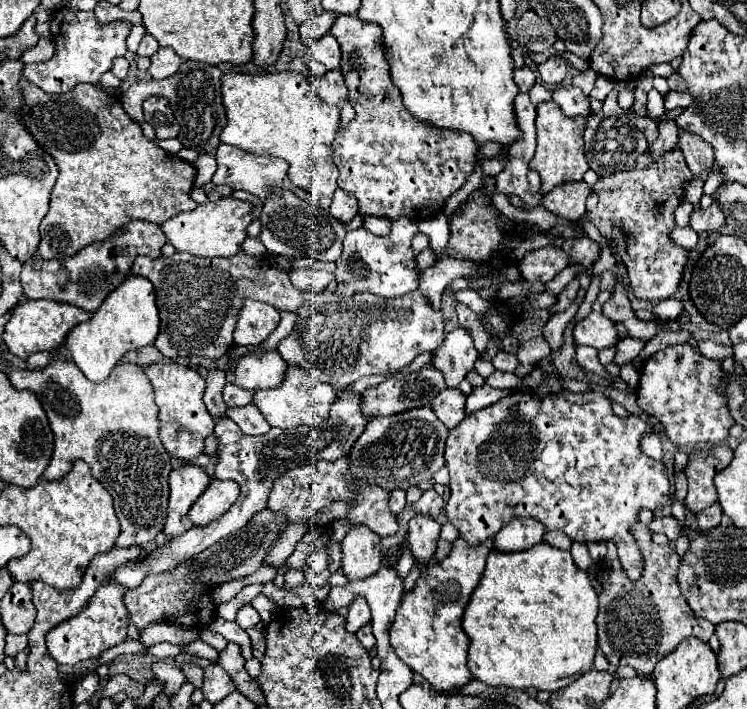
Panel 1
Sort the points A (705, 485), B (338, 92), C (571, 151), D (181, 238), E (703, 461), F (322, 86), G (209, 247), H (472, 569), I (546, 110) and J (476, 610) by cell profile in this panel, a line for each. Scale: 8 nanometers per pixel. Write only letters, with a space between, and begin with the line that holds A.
A E
B F
C I
D G
H
J

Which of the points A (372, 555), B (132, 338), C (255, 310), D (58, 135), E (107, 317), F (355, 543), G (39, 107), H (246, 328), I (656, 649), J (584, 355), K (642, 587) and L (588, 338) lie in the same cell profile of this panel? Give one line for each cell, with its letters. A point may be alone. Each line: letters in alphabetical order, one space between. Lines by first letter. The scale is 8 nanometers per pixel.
A F
B E
C H
D G
I K
J
L

